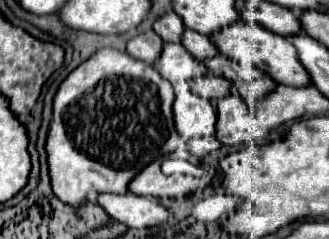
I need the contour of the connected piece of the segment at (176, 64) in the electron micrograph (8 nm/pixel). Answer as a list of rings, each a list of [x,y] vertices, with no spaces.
[[[166,43],[164,51],[154,67],[170,83],[192,81],[194,77],[202,77],[208,73],[206,65],[202,65],[202,61],[198,61],[196,57],[190,57],[190,53],[186,53],[186,49],[182,49],[180,43],[178,45]]]

